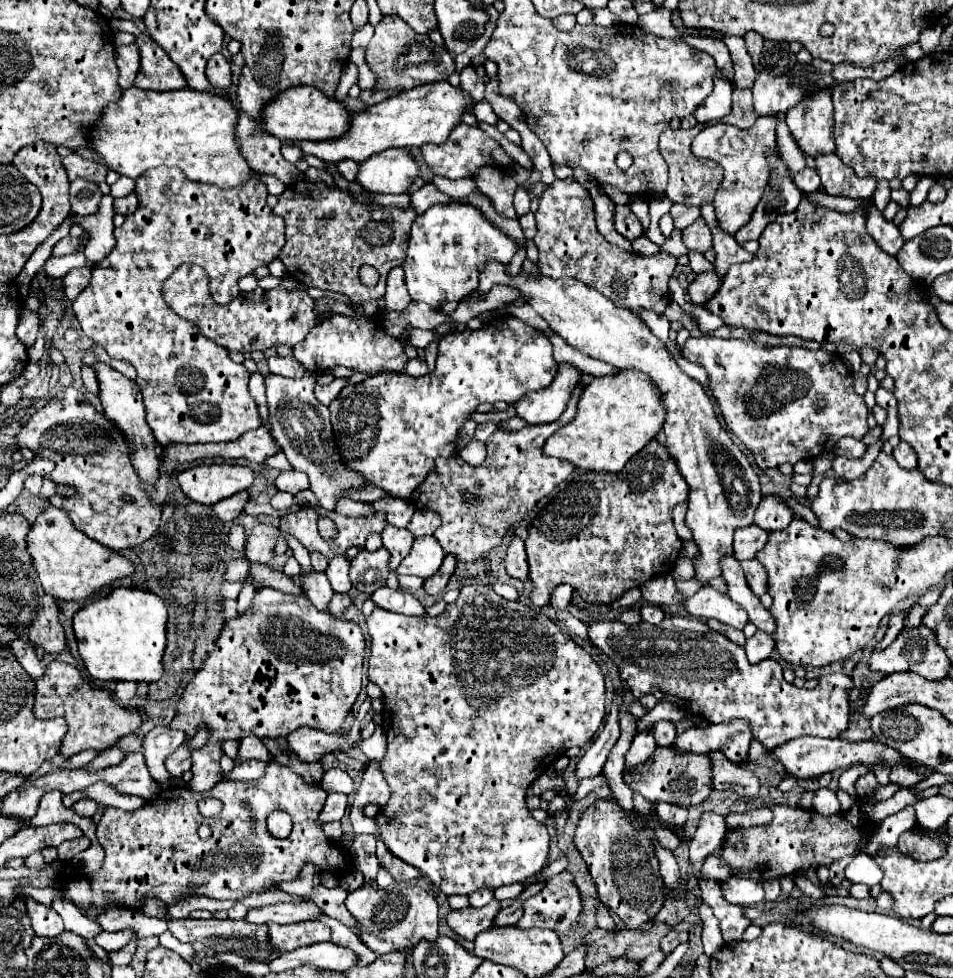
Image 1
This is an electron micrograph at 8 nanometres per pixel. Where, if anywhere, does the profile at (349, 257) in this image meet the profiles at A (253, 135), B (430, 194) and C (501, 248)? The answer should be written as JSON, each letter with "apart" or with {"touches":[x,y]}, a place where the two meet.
{"A":{"touches":[294,181]},"B":{"touches":[414,209]},"C":{"touches":[408,240]}}

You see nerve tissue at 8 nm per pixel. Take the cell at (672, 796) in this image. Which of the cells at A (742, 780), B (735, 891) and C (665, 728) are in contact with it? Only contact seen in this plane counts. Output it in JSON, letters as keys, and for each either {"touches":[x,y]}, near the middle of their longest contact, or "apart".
{"A":{"touches":[709,772]},"B":"apart","C":{"touches":[665,745]}}

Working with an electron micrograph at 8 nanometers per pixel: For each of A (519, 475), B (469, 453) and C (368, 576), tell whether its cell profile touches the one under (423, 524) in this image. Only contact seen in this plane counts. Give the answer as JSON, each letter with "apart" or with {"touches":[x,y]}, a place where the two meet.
{"A":{"touches":[435,512]},"B":"apart","C":"apart"}

